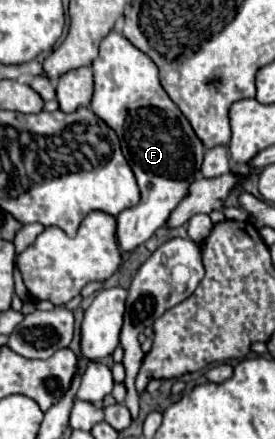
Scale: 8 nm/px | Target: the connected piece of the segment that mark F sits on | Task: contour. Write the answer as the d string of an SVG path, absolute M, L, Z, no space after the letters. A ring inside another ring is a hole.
M109 31L101 41L97 61L93 61L91 67L97 79L91 109L119 135L123 155L127 157L141 189L141 201L117 215L117 245L123 253L129 253L165 225L171 211L187 195L189 183L201 177L199 169L205 149L193 133L187 117L161 87L157 65L125 35Z

